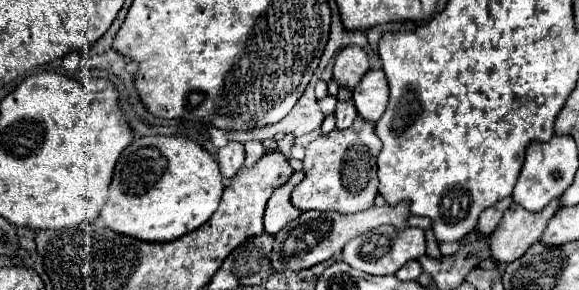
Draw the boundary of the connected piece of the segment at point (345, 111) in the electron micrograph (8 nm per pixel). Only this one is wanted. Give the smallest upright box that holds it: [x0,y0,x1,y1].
[334,101,358,129]

